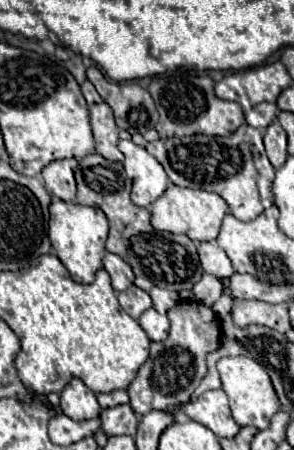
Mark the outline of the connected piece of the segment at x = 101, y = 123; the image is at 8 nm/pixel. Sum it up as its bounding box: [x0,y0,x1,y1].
[90,102,124,160]

